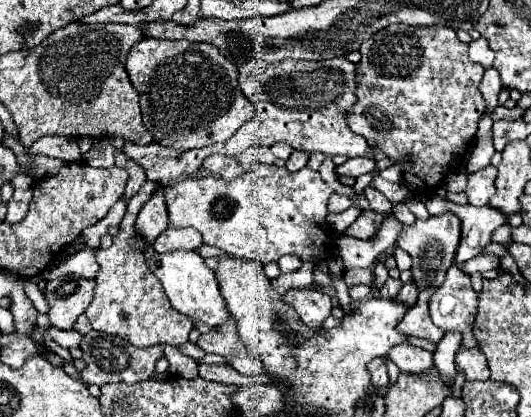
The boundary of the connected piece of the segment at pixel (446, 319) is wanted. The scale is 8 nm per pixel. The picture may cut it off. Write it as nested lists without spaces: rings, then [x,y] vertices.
[[[452,265],[447,270],[447,275],[443,285],[435,291],[435,295],[429,299],[429,309],[431,309],[431,319],[437,327],[441,327],[445,333],[447,331],[459,331],[467,333],[473,327],[477,313],[477,293],[473,291],[470,277],[462,272],[456,265]]]

